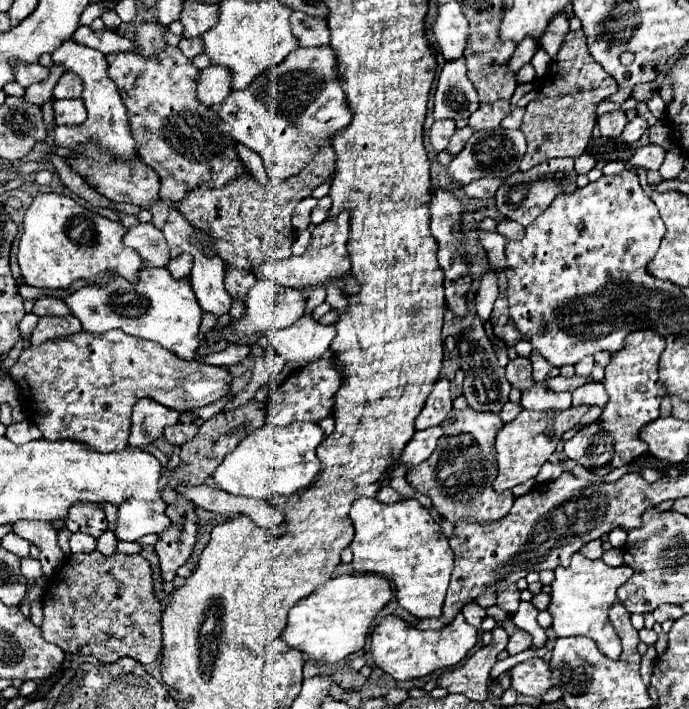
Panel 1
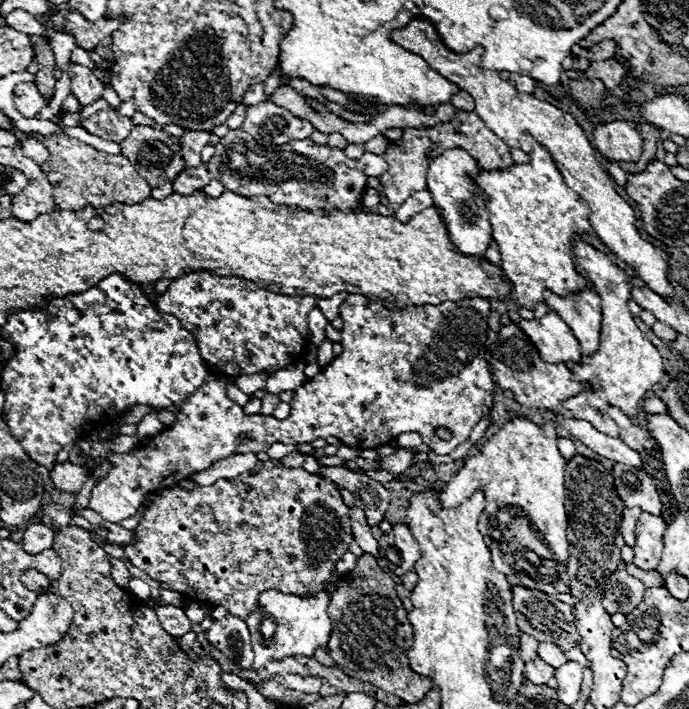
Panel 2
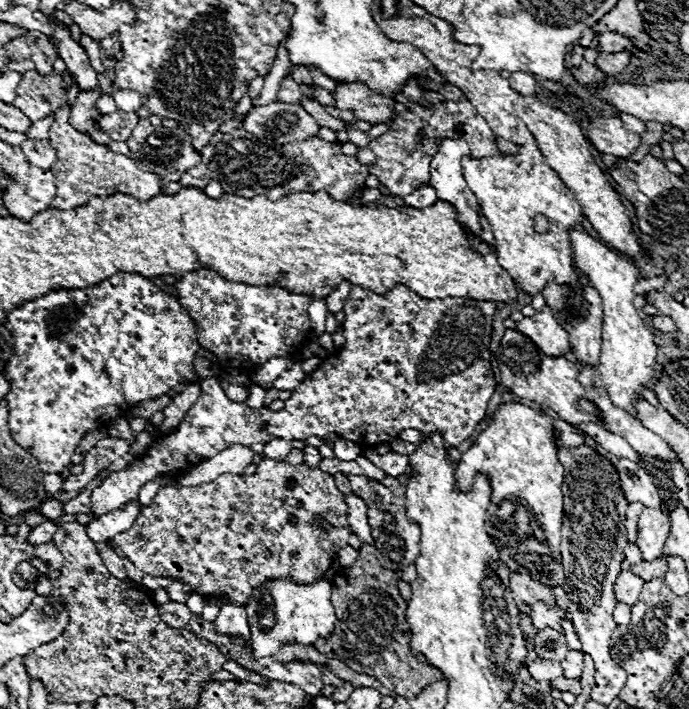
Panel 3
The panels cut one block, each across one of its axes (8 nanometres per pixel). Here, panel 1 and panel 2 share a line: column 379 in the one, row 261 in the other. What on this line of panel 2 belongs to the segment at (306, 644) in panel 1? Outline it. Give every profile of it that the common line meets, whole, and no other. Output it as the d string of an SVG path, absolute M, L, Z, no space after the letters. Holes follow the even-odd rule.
M580 238L574 240L574 260L588 274L588 280L594 284L596 292L602 298L602 332L600 332L598 352L594 356L584 356L576 366L572 366L572 372L576 374L576 380L580 382L590 382L592 378L598 378L600 390L596 392L586 390L582 394L576 394L574 398L566 400L564 406L574 414L574 418L588 420L600 432L618 438L618 426L608 416L606 408L618 406L624 414L634 418L650 386L658 384L664 376L662 356L658 354L658 348L636 326L634 316L628 310L632 286L630 286L630 276L626 274L626 270L616 266L610 260L610 256L606 256L602 250L596 250L594 246L590 246L588 242L582 242Z

